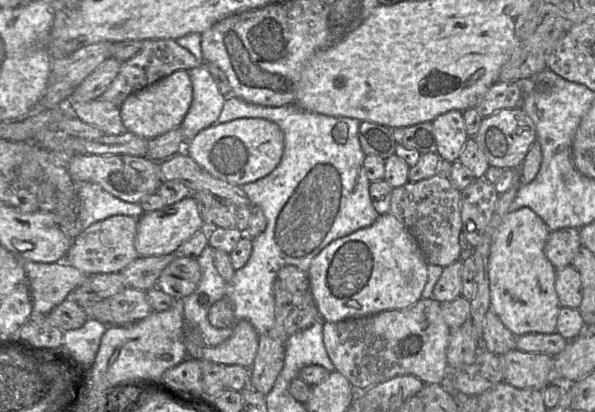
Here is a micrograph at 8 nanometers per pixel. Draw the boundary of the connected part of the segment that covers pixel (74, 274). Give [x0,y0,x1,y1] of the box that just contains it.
[22,261,86,315]

